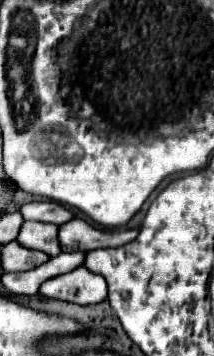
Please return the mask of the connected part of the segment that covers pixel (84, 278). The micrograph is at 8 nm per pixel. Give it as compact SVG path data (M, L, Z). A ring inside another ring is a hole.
M81 266L45 280L39 288L39 294L45 298L65 300L81 306L97 304L107 298L107 282L103 276L93 274Z

